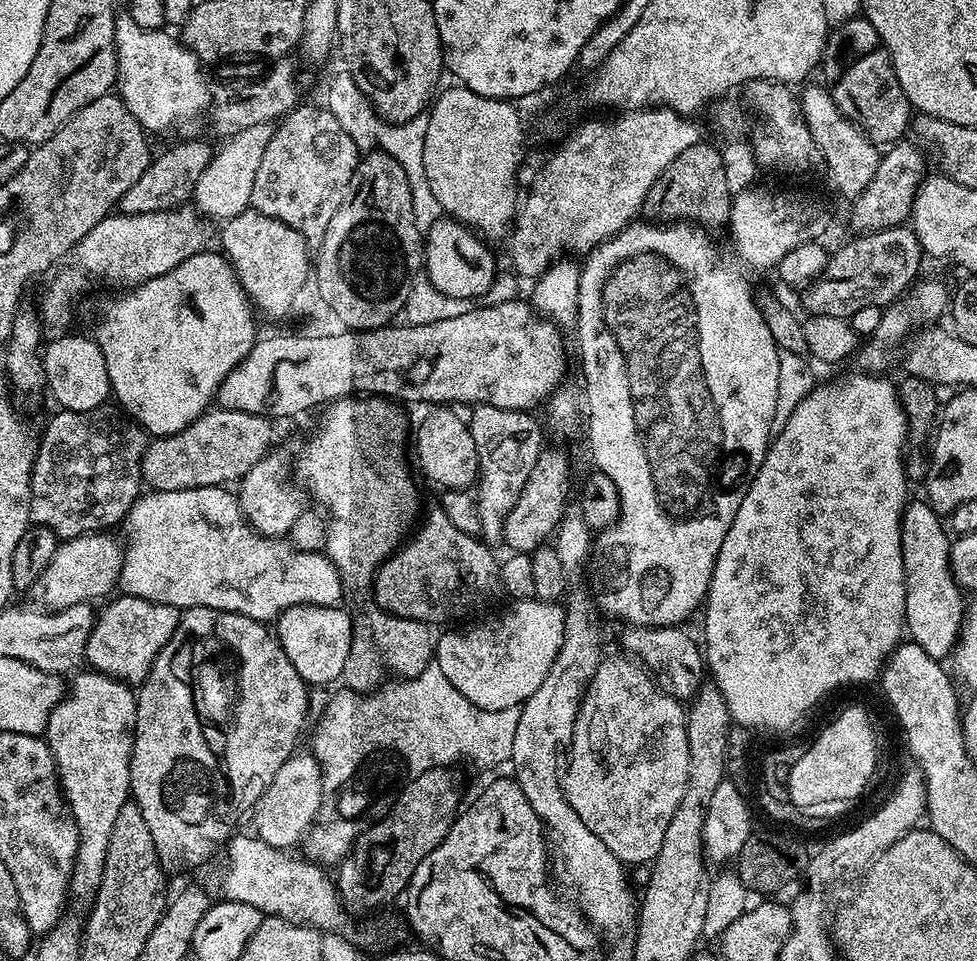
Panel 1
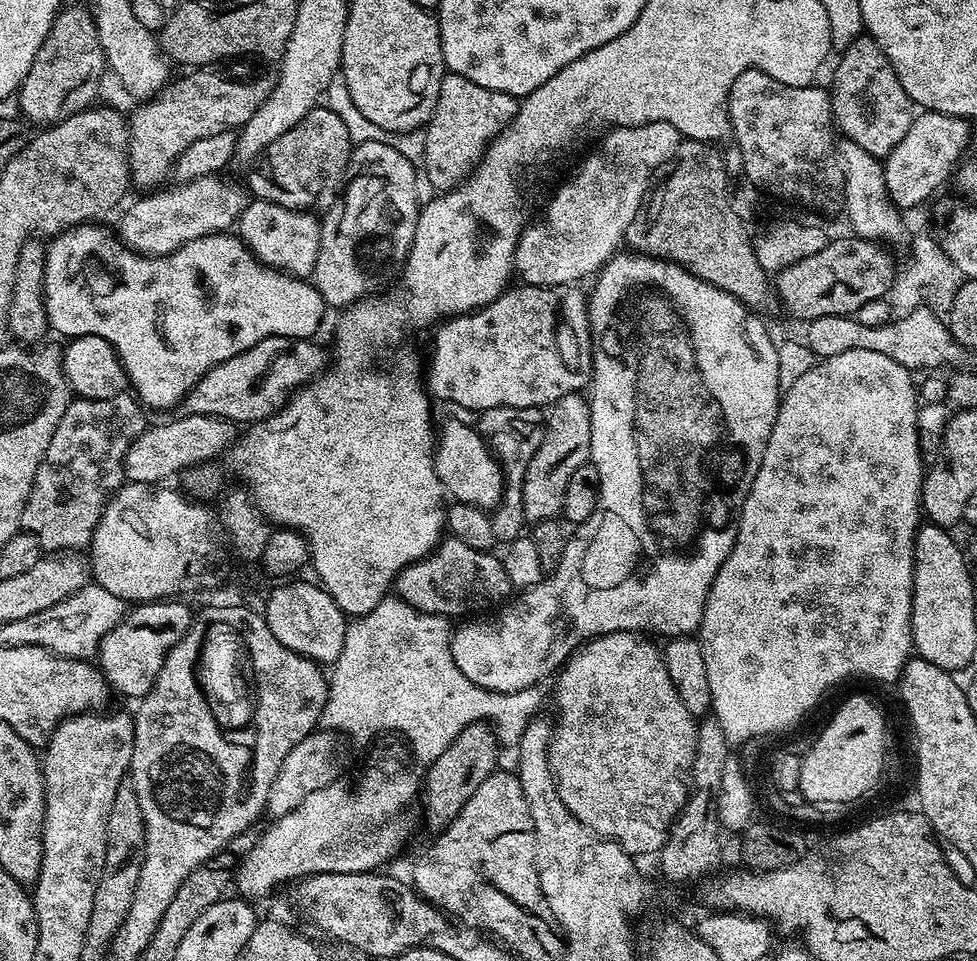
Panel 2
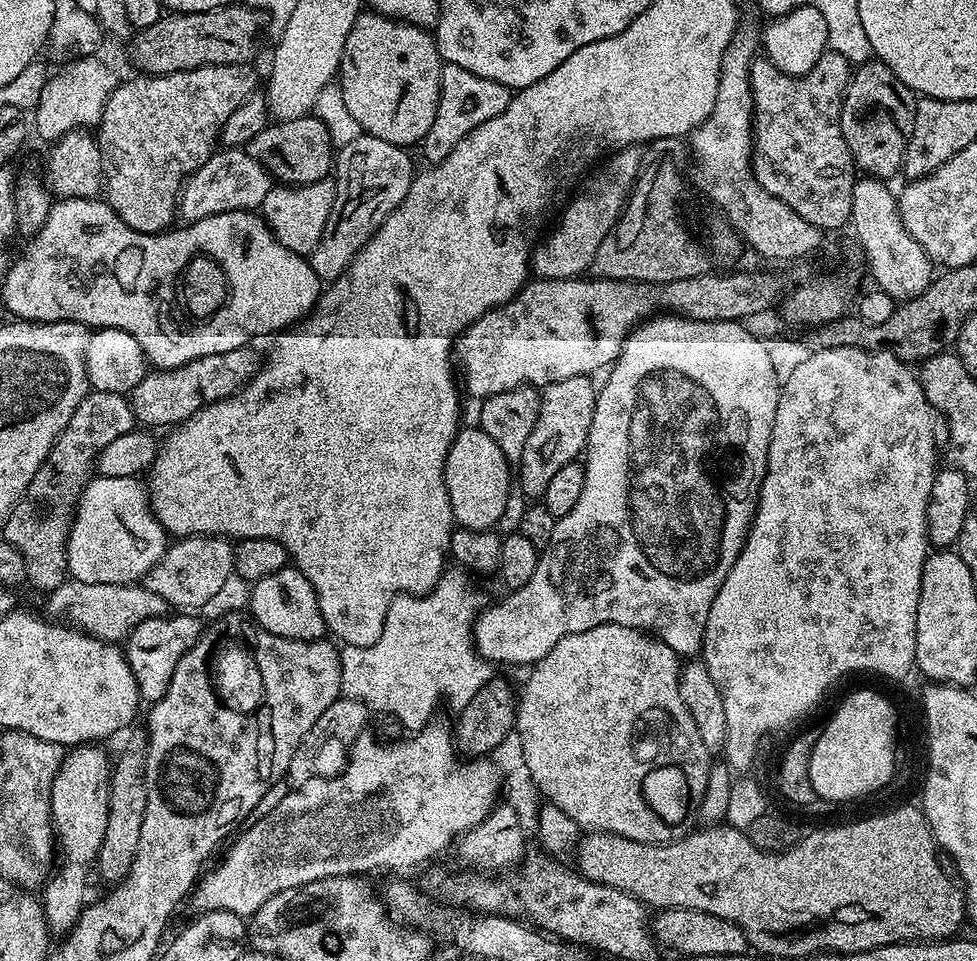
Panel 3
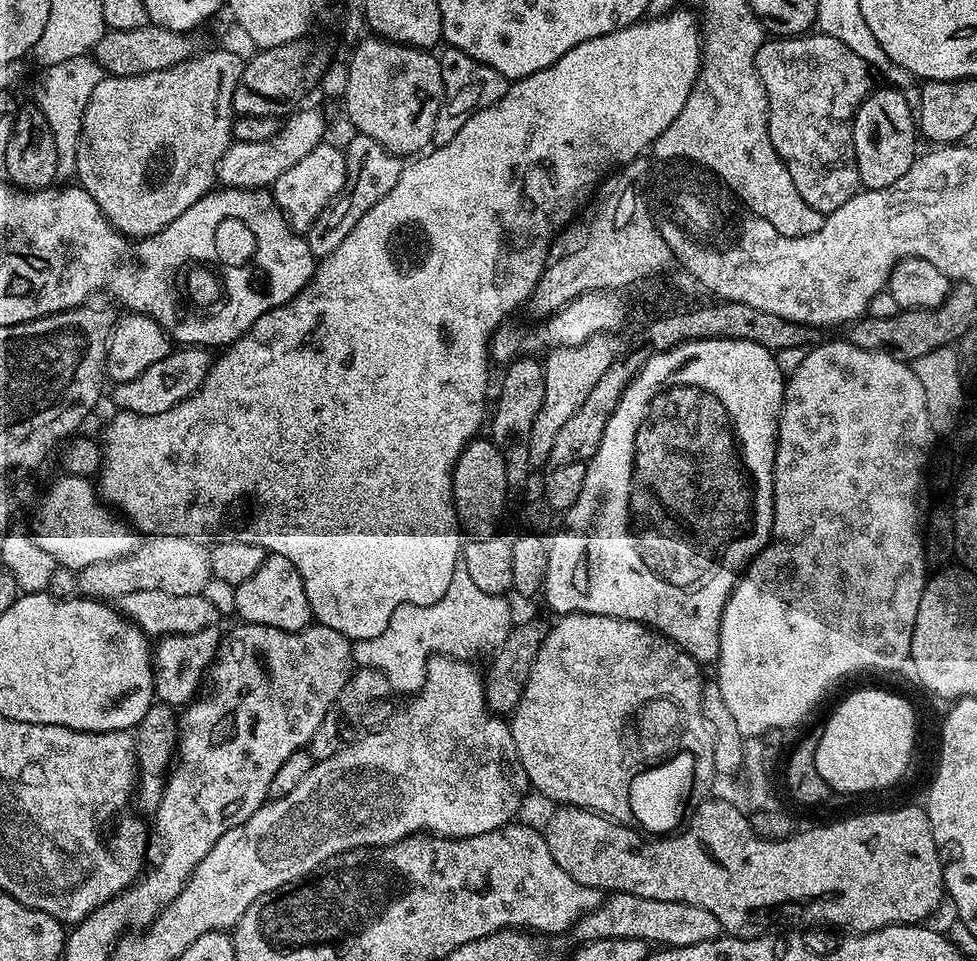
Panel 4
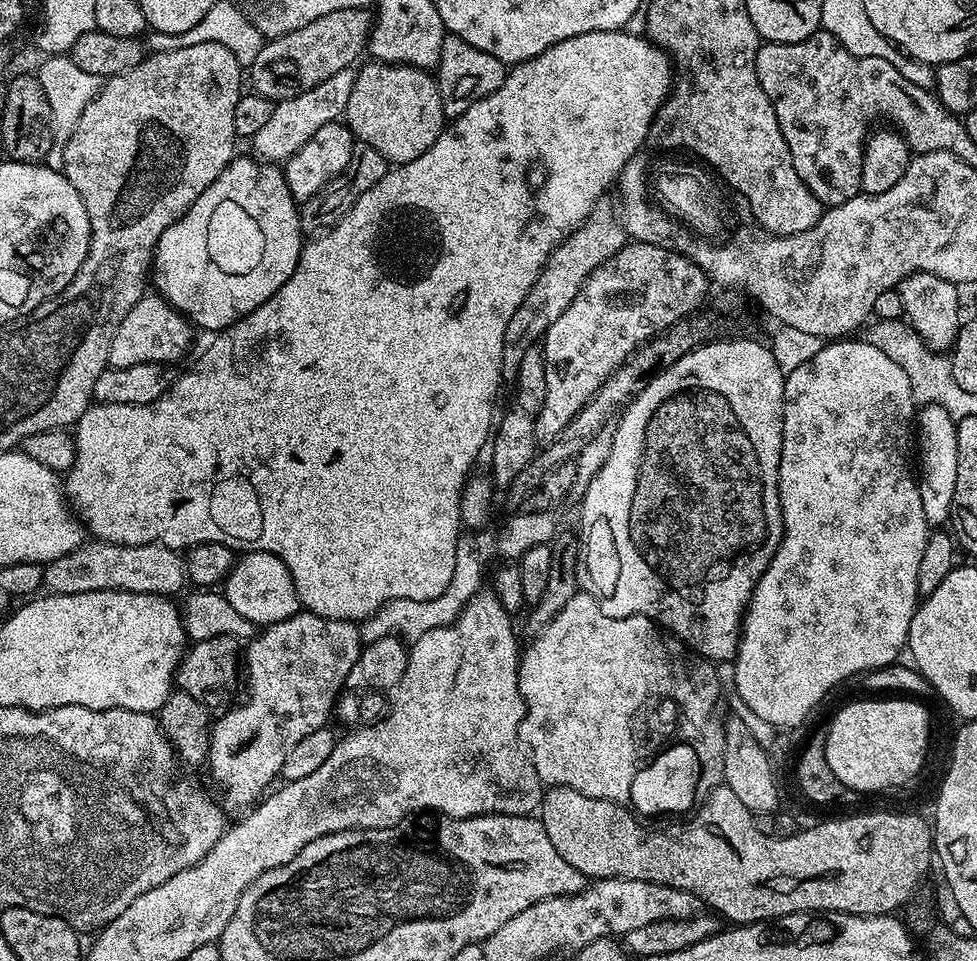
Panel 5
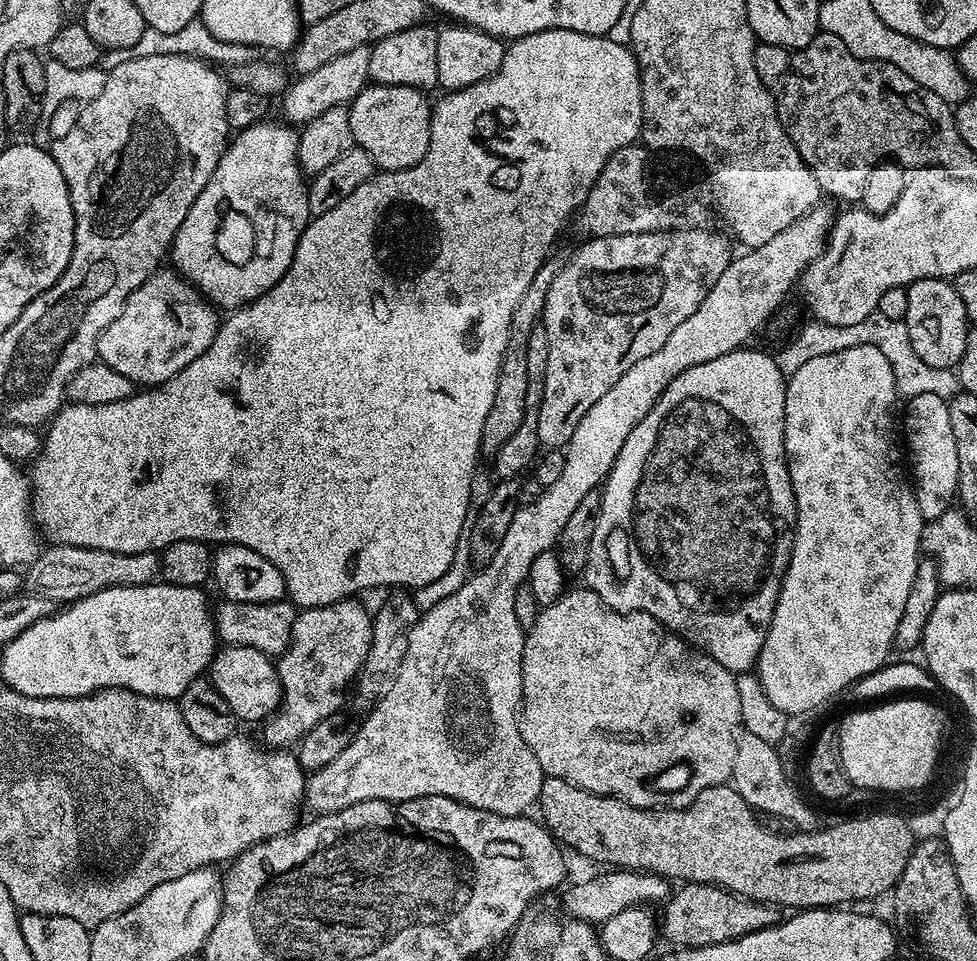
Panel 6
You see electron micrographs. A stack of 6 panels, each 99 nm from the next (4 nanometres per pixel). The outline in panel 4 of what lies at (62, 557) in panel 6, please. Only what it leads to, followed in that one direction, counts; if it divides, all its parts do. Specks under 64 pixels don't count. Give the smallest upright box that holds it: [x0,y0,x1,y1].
[76,536,212,602]

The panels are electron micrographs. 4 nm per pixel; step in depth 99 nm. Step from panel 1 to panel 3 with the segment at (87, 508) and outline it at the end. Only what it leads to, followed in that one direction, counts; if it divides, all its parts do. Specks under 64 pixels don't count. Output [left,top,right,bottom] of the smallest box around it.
[2,391,137,594]

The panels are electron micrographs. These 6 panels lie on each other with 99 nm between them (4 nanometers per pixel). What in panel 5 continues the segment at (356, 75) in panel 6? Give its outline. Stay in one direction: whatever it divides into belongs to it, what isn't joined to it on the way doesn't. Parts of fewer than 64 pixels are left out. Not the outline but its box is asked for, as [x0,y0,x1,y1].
[250,67,355,162]

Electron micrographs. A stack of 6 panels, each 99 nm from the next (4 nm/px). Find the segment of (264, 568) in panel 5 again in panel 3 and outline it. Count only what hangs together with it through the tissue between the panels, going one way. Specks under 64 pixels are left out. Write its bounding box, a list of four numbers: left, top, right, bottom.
[248,566,326,640]

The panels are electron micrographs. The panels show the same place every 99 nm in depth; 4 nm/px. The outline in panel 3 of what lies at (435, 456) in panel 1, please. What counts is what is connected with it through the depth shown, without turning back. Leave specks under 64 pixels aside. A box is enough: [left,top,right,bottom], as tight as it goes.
[447,426,512,531]

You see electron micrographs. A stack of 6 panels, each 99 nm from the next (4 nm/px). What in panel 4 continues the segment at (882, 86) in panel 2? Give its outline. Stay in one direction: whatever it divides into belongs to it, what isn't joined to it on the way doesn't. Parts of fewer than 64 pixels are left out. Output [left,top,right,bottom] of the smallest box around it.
[852,86,918,190]

